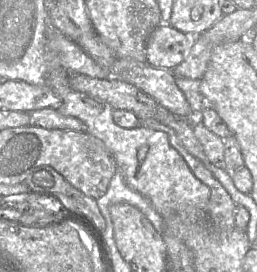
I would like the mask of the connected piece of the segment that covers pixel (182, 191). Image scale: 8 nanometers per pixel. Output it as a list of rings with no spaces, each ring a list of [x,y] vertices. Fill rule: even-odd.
[[[45,43],[45,62],[46,62],[46,74],[45,74],[45,81],[44,81],[44,85],[47,86],[52,92],[54,92],[56,95],[58,95],[61,98],[61,105],[59,106],[59,108],[57,109],[57,111],[65,116],[70,116],[70,117],[75,117],[77,119],[79,119],[80,121],[82,121],[85,125],[86,125],[86,131],[88,133],[90,133],[91,135],[93,135],[94,137],[100,139],[106,146],[106,148],[112,153],[113,157],[115,158],[118,170],[121,172],[121,174],[124,177],[124,180],[126,182],[126,184],[132,188],[133,190],[139,192],[142,196],[144,196],[148,201],[150,201],[150,203],[153,205],[153,207],[155,208],[155,210],[157,211],[157,213],[159,213],[162,217],[168,217],[169,215],[172,214],[176,214],[178,211],[184,211],[184,209],[187,206],[203,206],[206,207],[208,201],[209,201],[209,197],[210,197],[210,189],[207,185],[205,185],[203,182],[201,182],[195,175],[194,173],[191,171],[191,169],[189,168],[189,166],[187,165],[187,163],[185,162],[185,160],[181,157],[181,155],[170,145],[169,141],[168,141],[168,135],[166,133],[164,133],[163,131],[157,131],[157,130],[152,130],[152,129],[148,129],[145,128],[143,126],[137,126],[136,128],[123,128],[119,125],[117,125],[114,120],[113,120],[113,109],[112,107],[105,103],[102,102],[98,99],[92,98],[87,94],[81,93],[81,92],[77,92],[71,89],[70,85],[69,85],[69,74],[71,72],[69,72],[65,67],[63,67],[63,65],[60,63],[58,57],[54,54],[51,53],[50,51],[47,50],[46,48],[46,43]],[[141,146],[148,146],[148,152],[147,155],[145,157],[145,159],[143,161],[139,161],[138,157],[137,157],[137,152],[138,149]]]

